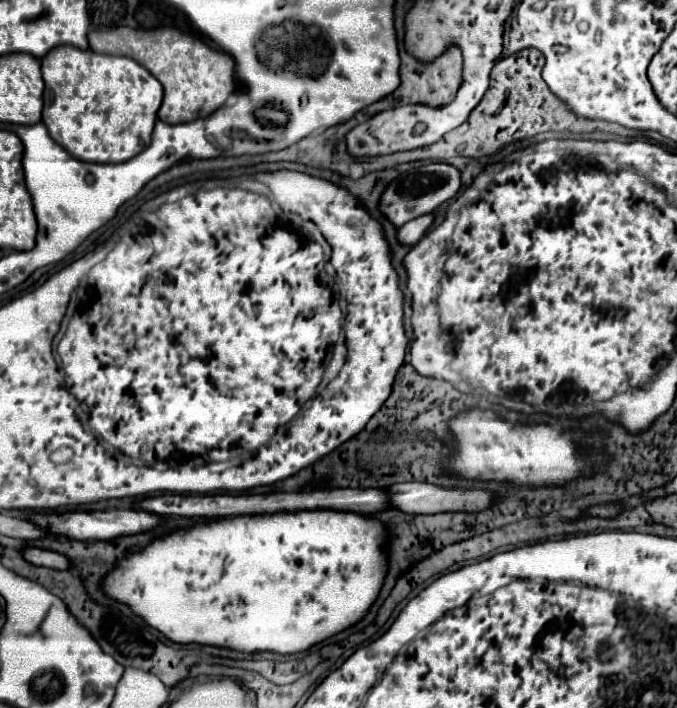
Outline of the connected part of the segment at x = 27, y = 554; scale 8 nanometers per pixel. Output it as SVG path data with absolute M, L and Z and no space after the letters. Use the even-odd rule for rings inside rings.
M24 547L22 557L32 565L42 565L42 567L50 567L50 569L68 569L68 559L62 557L60 553L54 553L54 551Z

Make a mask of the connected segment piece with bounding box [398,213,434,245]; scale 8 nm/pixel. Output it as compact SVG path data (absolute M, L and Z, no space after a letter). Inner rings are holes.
M428 213L428 215L422 215L422 217L412 219L410 223L402 225L398 229L398 243L402 243L402 245L414 245L428 231L428 227L432 225L432 221L434 221L434 215Z

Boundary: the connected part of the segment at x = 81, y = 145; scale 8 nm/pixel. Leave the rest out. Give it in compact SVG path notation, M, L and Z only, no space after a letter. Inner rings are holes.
M62 45L52 49L40 63L46 83L42 121L50 137L58 145L62 145L74 159L86 163L124 163L150 145L156 113L162 103L162 85L134 59L100 55L90 49L82 51L70 45Z

